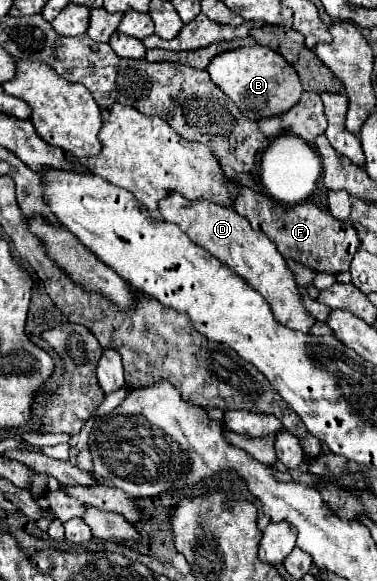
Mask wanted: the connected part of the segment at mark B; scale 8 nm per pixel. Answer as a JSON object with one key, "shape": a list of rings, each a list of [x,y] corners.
{"shape":[[[255,45],[255,47],[245,47],[245,49],[233,49],[219,53],[211,59],[207,67],[213,83],[233,99],[233,103],[239,107],[239,111],[247,119],[261,121],[271,115],[279,115],[289,111],[301,97],[303,87],[299,83],[297,73],[279,57],[279,53]]]}

